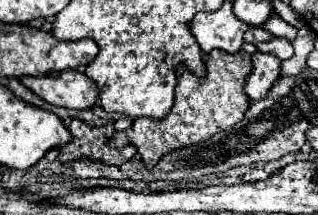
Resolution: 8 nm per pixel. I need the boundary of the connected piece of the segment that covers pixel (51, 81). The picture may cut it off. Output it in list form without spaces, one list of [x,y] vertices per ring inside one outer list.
[[[64,70],[42,78],[22,78],[22,84],[44,102],[62,108],[86,110],[98,100],[98,86],[86,78],[82,70]]]

